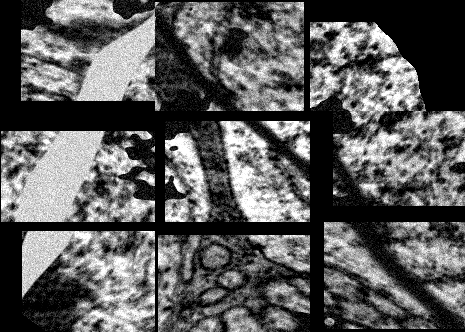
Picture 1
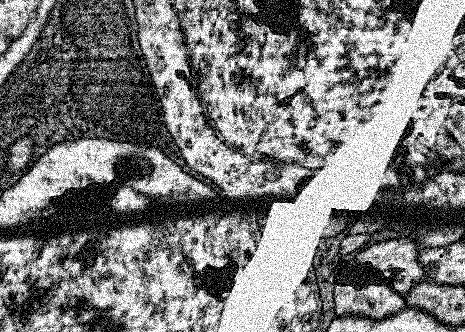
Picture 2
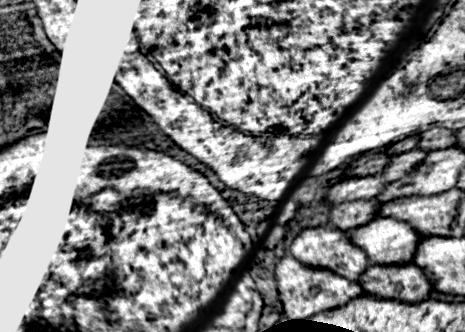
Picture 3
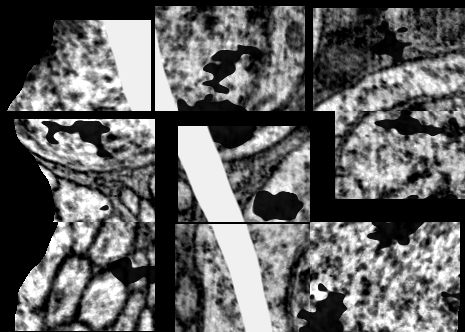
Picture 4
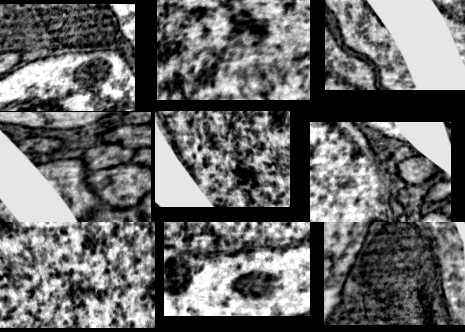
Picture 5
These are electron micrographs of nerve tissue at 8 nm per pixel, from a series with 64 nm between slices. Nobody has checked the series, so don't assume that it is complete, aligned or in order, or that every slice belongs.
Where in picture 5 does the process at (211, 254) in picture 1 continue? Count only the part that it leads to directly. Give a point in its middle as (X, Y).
(416, 170)

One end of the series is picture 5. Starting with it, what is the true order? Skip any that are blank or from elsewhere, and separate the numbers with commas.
5, 2, 3, 4, 1

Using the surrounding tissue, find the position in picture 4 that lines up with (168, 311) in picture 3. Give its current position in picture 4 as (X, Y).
(170, 45)

